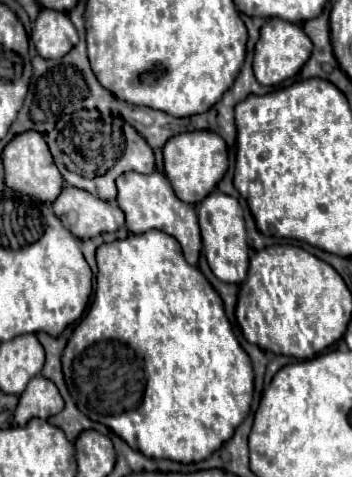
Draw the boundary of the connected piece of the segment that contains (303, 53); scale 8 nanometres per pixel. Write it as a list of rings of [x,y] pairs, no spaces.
[[[269,18],[263,28],[261,28],[261,36],[255,44],[255,54],[253,54],[253,72],[257,76],[257,80],[265,86],[273,86],[279,84],[287,78],[293,78],[301,66],[307,62],[309,54],[311,54],[311,40],[309,36],[303,32],[301,26],[291,24],[291,22],[283,22],[281,18]]]

